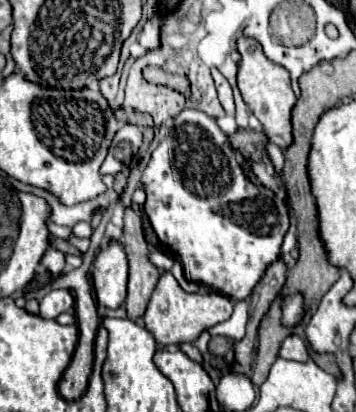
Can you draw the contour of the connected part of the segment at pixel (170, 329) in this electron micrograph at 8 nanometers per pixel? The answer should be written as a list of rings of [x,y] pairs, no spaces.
[[[166,271],[166,273],[162,273],[162,277],[150,297],[150,303],[148,303],[148,309],[144,315],[144,323],[160,347],[178,347],[182,343],[196,341],[202,331],[208,331],[210,327],[230,319],[230,315],[232,315],[232,303],[228,297],[214,293],[214,291],[210,291],[206,295],[186,293],[178,285],[178,281],[172,277],[172,273]]]

